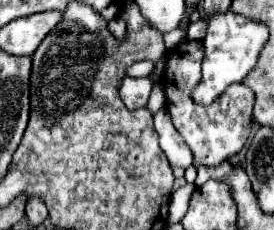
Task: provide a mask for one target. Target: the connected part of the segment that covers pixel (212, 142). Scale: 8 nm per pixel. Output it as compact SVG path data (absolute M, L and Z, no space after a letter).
M186 41L168 51L168 67L164 71L164 89L166 89L166 109L172 115L172 123L178 133L184 137L186 145L192 149L194 167L206 165L216 167L226 159L234 157L246 143L252 125L252 103L254 95L242 83L228 87L212 105L196 105L190 99L194 87L200 83L200 63L202 63L202 43Z

